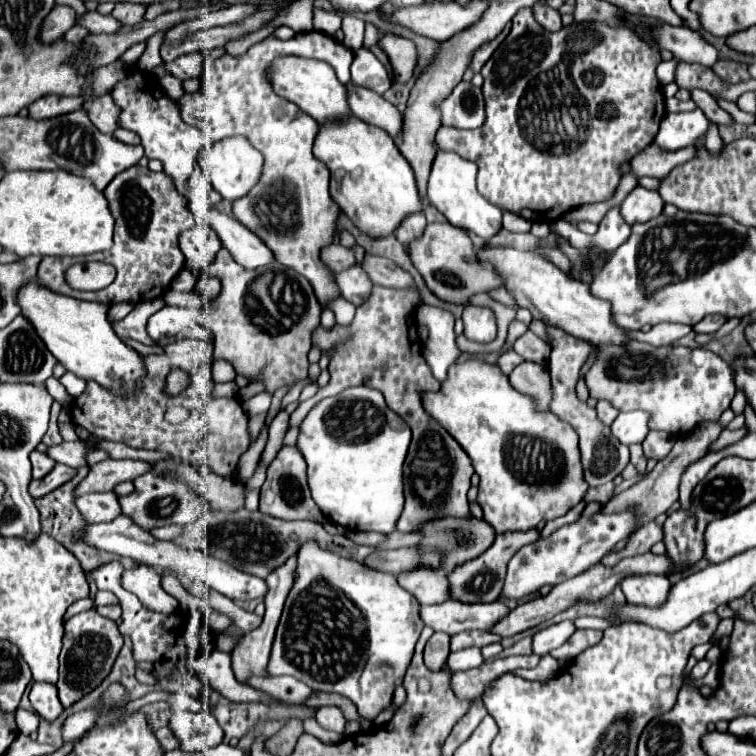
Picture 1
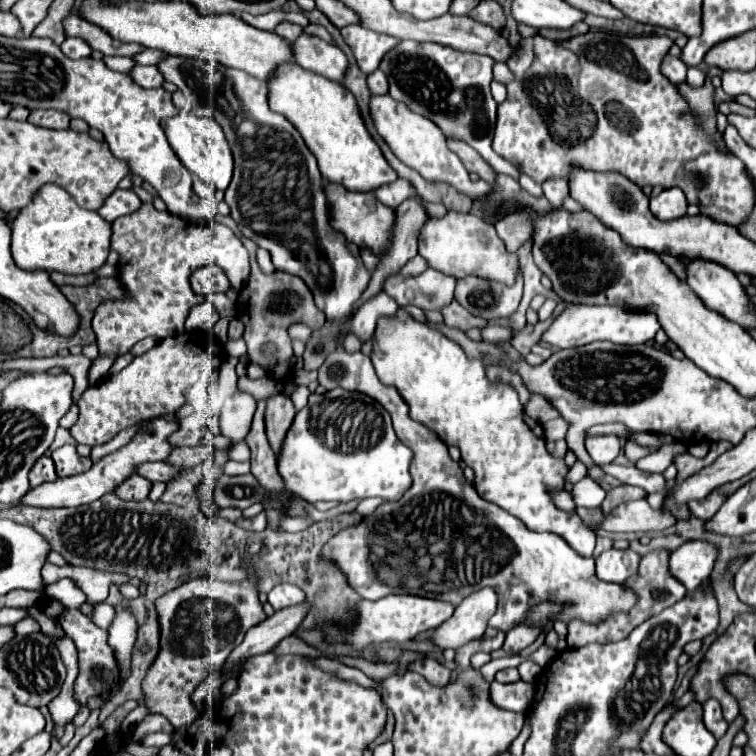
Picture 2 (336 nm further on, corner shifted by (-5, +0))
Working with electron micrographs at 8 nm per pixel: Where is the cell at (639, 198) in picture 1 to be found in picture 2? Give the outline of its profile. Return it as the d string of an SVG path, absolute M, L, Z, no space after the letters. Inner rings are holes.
M666 188L658 196L650 198L650 210L662 222L686 216L686 208L688 202L680 188Z

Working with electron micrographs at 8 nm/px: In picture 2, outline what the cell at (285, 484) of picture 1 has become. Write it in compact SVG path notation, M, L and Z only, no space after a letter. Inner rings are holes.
M264 512L258 514L258 516L252 518L252 520L238 518L238 520L234 520L234 524L238 524L240 528L246 528L246 530L252 530L252 532L260 532L260 530L264 530L264 528L268 526L268 522L266 522L266 514L264 514Z

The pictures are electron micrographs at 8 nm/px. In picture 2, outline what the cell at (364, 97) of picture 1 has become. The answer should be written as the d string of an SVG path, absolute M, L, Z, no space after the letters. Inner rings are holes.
M300 34L292 42L292 52L294 52L294 60L304 70L316 72L334 82L344 80L348 62L346 62L344 52L340 48L336 48L334 44L328 44L310 34Z

